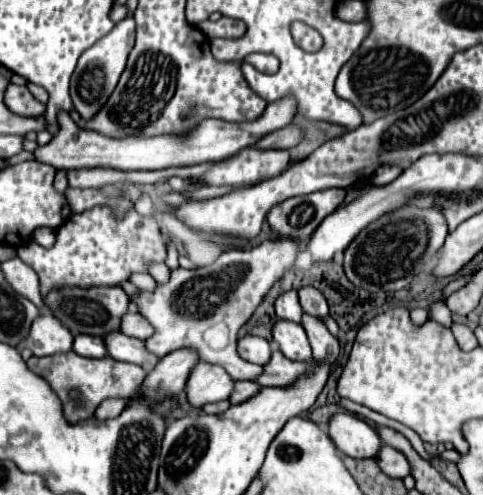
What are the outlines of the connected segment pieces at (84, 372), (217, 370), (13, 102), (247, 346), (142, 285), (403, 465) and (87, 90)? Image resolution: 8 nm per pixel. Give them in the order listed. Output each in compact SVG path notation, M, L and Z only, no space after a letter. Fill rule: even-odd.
M66 352L66 354L56 354L56 356L44 356L44 358L32 356L26 364L34 374L42 376L50 384L50 388L56 392L56 396L62 402L64 416L66 416L66 420L70 424L90 420L94 416L94 410L106 398L124 398L126 402L138 400L142 396L142 386L144 386L144 378L146 378L146 370L142 366L134 366L134 364L128 364L128 362L118 362L118 360L110 358L110 356L100 358L100 360L90 360L90 358L80 356L80 354ZM72 388L82 392L82 396L84 396L82 406L74 406L70 402L68 392Z
M200 362L192 370L188 378L188 400L192 406L202 408L204 404L210 402L220 402L228 400L230 394L234 392L234 380L222 366Z
M10 84L6 88L4 102L10 112L14 112L18 116L28 116L28 118L38 118L46 110L44 104L34 100L34 96L28 92L26 86L16 86L16 84Z
M244 336L238 340L238 354L252 364L264 366L270 360L272 346L268 340L264 340L260 336Z
M134 274L130 282L136 284L140 290L152 290L156 286L156 280L150 274Z
M390 446L380 448L378 464L392 478L404 478L404 476L410 474L410 462L404 458L404 454L400 450L390 448Z
M128 16L122 22L118 22L110 34L106 34L102 40L98 40L90 50L86 50L80 56L78 66L72 74L70 96L82 120L94 118L94 114L98 114L98 110L102 110L102 106L106 104L106 98L110 98L110 94L114 92L114 86L118 84L122 70L126 68L126 58L134 48L134 34L136 34L136 22L134 18Z

